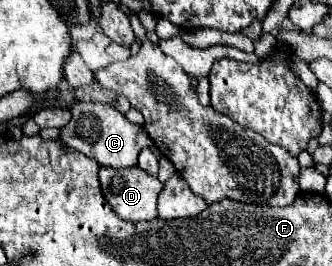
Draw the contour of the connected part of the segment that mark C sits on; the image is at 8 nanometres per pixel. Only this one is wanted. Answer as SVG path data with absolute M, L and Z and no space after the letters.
M75 102L71 106L71 122L61 128L61 140L73 148L83 152L85 156L97 160L101 166L111 168L127 168L137 166L137 156L143 148L151 148L153 140L143 130L143 126L129 122L115 106L95 104L95 102Z

